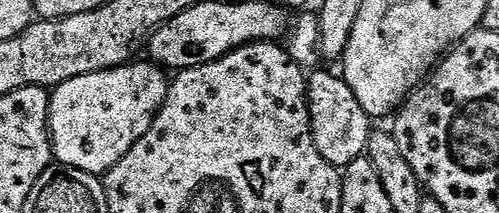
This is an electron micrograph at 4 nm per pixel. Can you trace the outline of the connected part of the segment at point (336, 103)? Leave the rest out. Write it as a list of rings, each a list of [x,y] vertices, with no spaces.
[[[327,72],[312,75],[309,80],[311,122],[315,130],[315,144],[330,164],[342,170],[364,155],[363,147],[371,136],[368,109],[356,106],[354,92],[346,79],[334,80]]]

